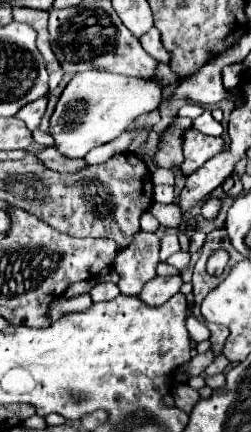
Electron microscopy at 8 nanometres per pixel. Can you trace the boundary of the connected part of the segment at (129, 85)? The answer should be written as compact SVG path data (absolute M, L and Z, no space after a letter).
M166 64L158 66L158 78L160 82L146 82L140 78L116 76L102 70L76 74L64 88L50 118L50 134L58 152L66 158L84 158L92 148L120 136L130 126L130 122L134 122L134 118L156 110L162 102L164 88L178 82L176 74Z

